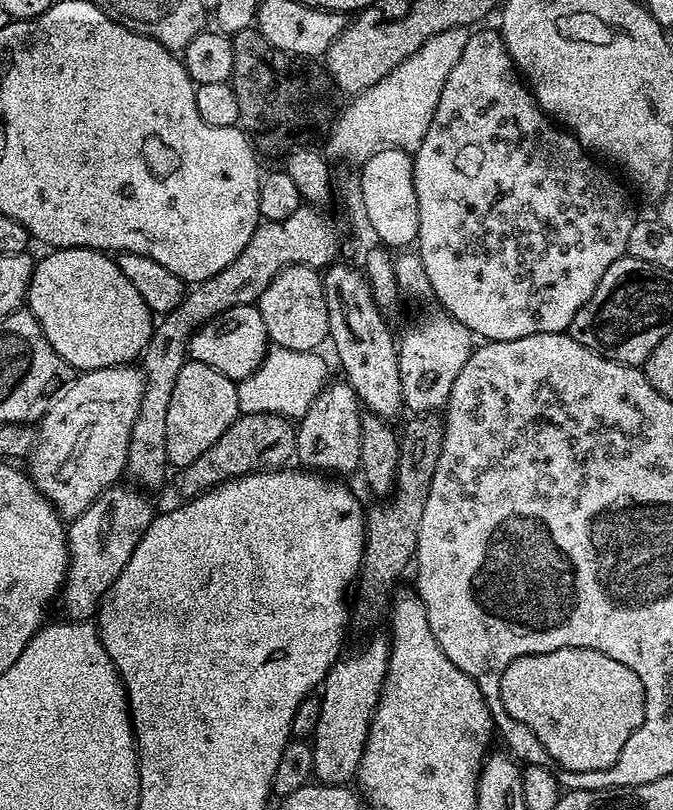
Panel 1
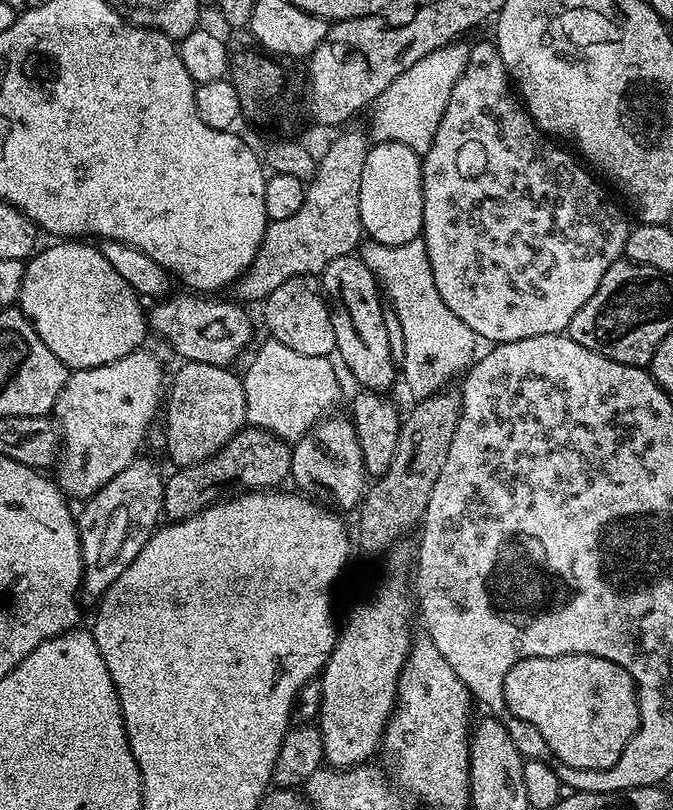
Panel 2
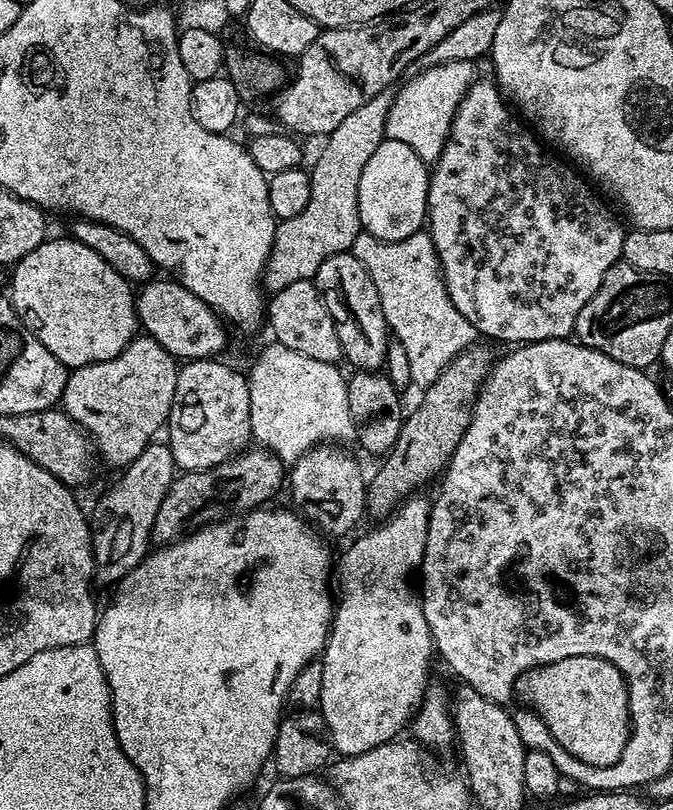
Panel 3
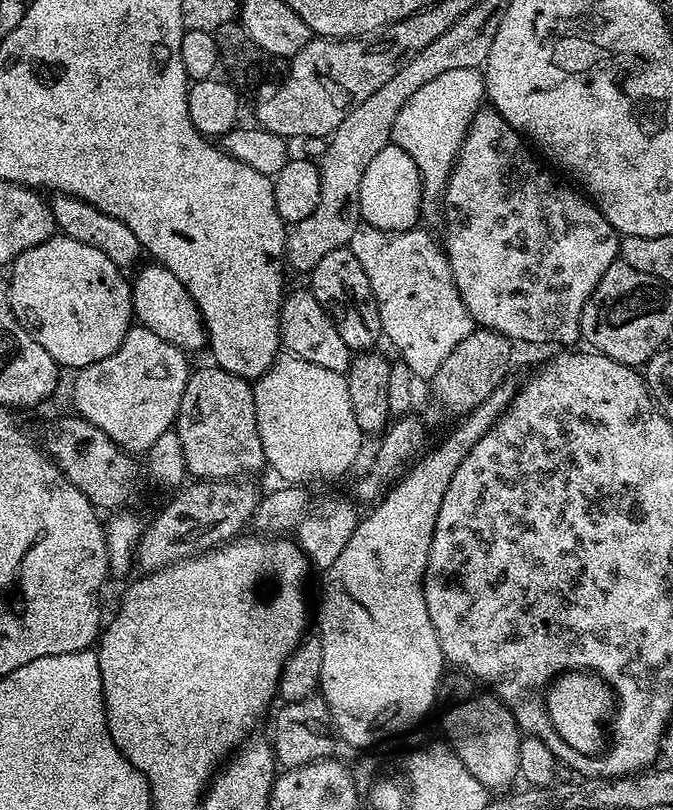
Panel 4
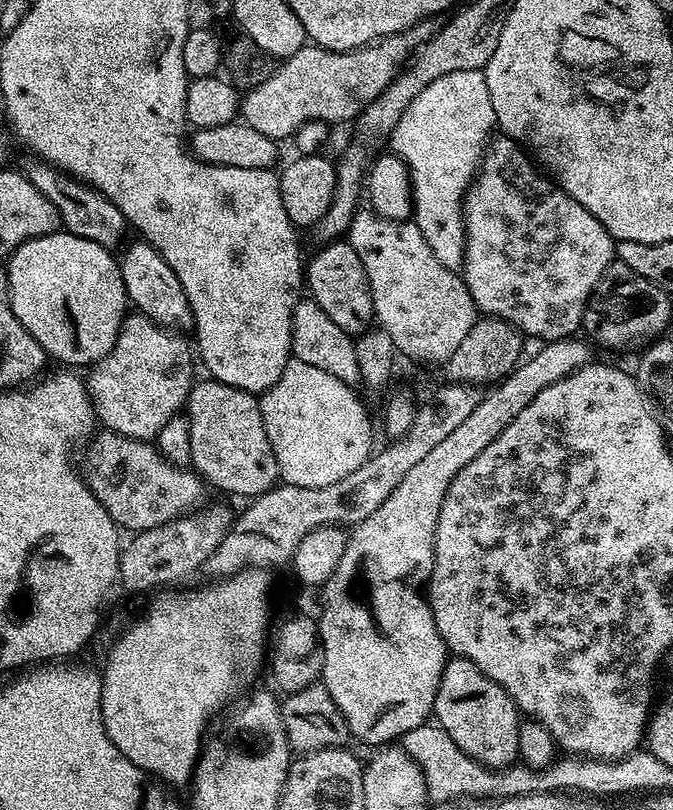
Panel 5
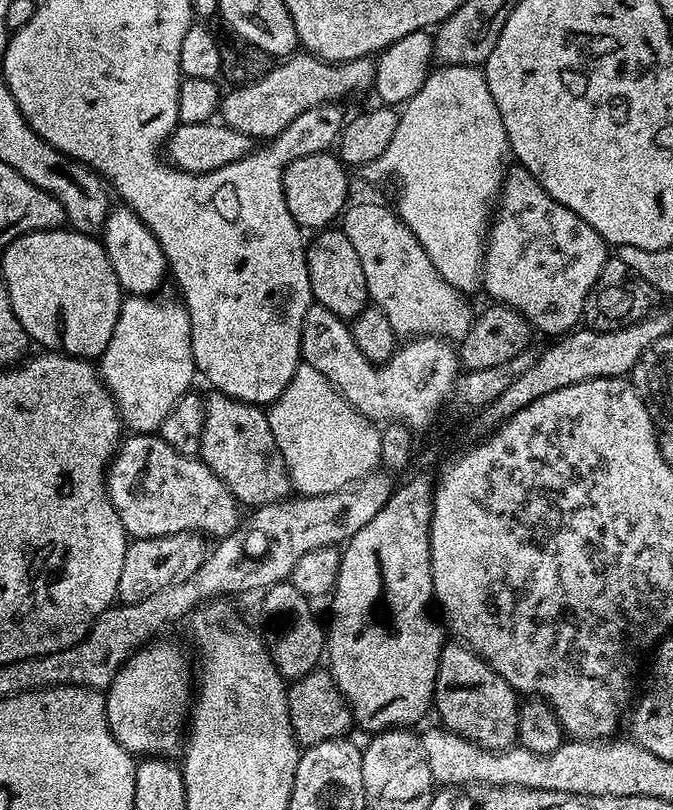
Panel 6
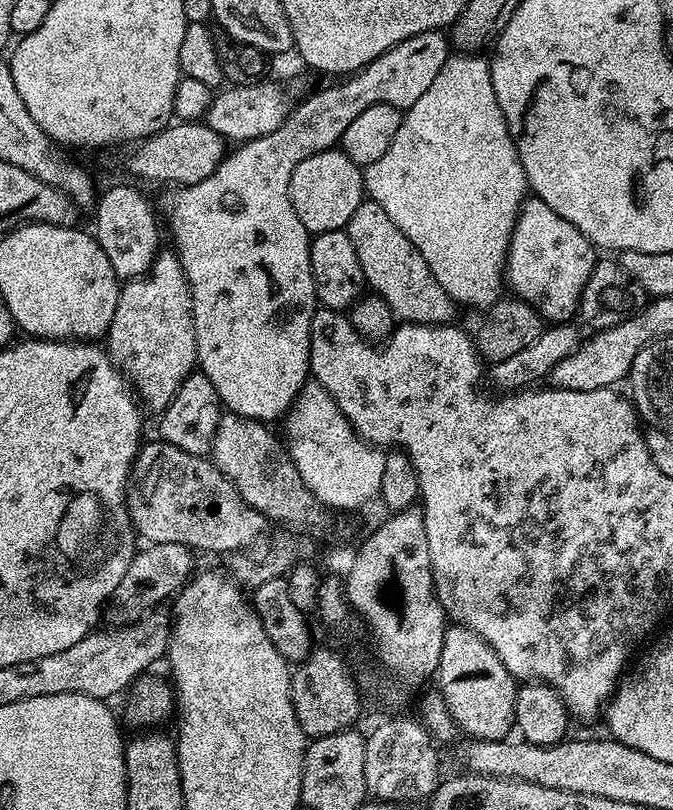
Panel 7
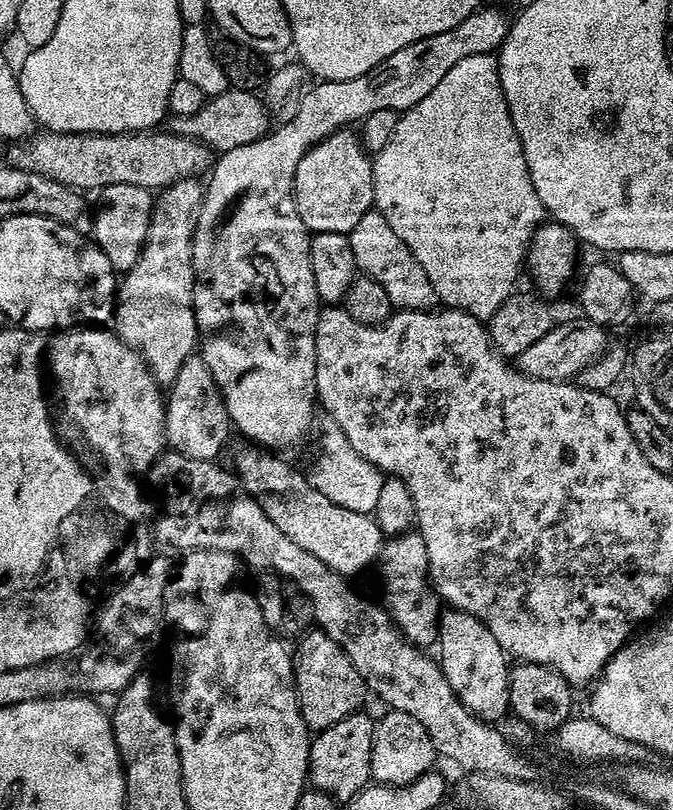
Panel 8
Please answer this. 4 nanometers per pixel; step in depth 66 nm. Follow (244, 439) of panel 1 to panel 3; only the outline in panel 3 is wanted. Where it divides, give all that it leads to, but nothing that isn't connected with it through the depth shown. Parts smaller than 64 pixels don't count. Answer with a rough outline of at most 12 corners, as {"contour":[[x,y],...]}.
{"contour":[[261,446],[177,475],[160,546],[267,505],[286,464]]}

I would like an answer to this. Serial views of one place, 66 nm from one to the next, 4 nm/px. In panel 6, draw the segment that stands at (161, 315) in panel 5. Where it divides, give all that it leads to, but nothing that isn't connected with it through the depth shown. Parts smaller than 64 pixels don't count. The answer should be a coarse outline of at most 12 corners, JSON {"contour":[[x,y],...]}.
{"contour":[[113,207],[102,243],[128,296],[159,293],[169,275],[158,238]]}

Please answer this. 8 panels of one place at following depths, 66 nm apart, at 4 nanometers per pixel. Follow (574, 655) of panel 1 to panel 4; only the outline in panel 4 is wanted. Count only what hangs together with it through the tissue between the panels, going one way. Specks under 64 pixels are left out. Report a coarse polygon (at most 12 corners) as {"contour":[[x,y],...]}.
{"contour":[[586,670],[549,685],[555,732],[587,756],[605,749],[615,695]]}

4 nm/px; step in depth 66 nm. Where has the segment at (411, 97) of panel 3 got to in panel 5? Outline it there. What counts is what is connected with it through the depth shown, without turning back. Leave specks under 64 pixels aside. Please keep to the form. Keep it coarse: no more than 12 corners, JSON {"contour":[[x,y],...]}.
{"contour":[[481,70],[406,106],[391,151],[411,219],[442,266],[464,263],[464,196],[496,128]]}

